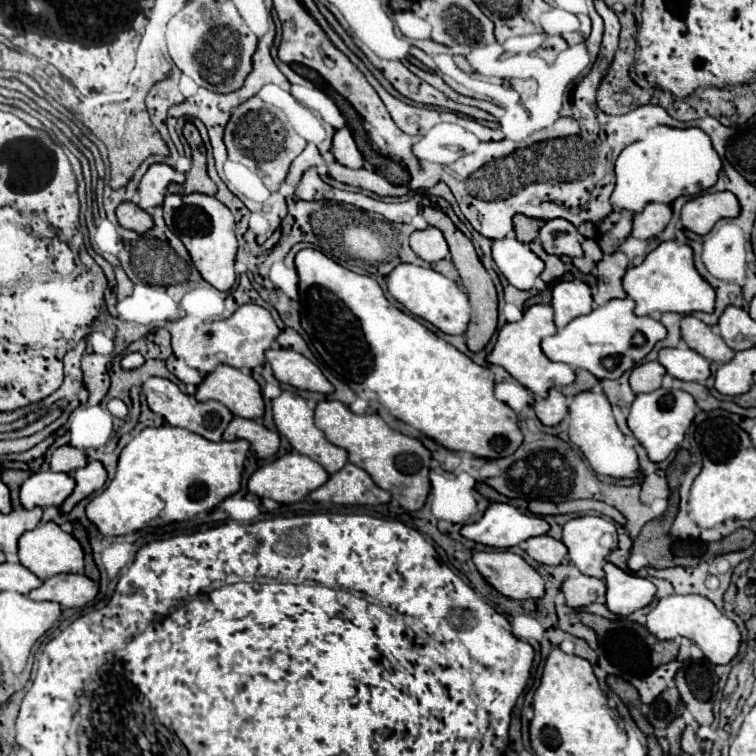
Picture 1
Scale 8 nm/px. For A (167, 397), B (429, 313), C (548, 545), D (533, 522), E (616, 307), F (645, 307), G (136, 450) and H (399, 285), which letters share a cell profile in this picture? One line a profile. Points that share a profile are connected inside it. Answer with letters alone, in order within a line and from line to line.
A
B H
C
D
E
F
G

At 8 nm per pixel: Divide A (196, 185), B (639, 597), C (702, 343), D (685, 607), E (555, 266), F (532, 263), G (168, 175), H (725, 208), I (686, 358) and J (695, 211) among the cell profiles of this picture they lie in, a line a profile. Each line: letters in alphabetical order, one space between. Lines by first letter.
A
B
C
D
E
F
G
H J
I

